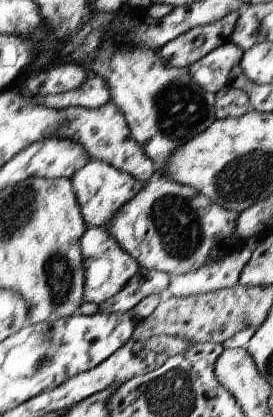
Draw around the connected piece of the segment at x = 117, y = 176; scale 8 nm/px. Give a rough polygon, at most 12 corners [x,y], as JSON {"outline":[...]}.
{"outline":[[90,159],[70,180],[83,219],[106,227],[146,184]]}

